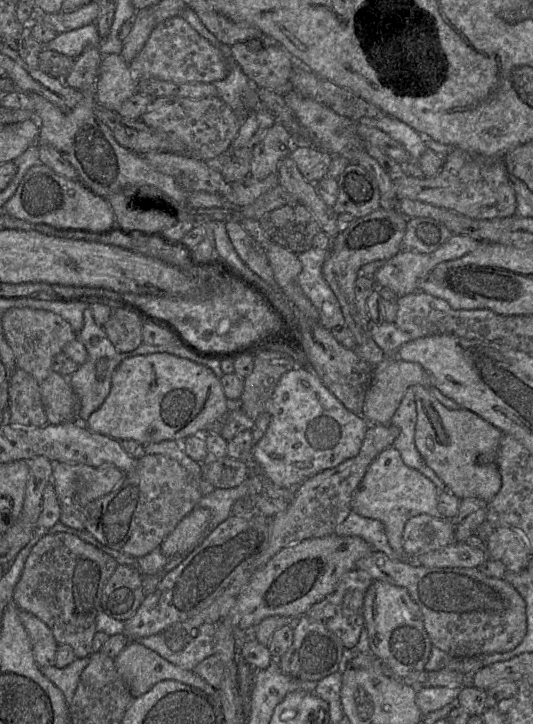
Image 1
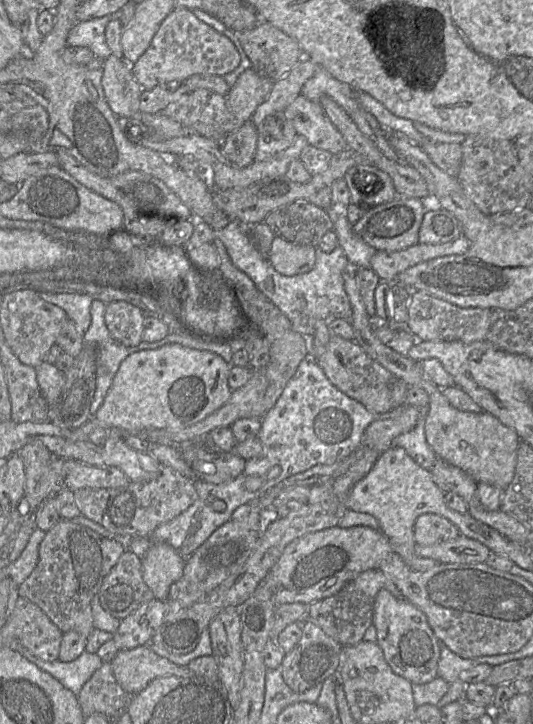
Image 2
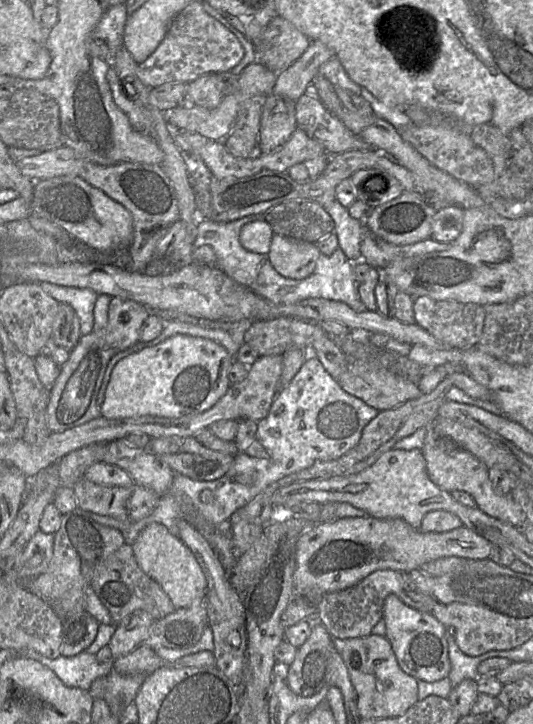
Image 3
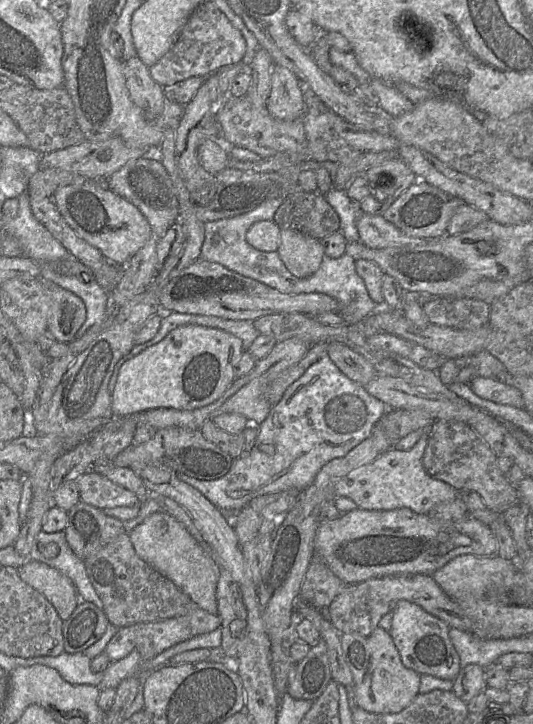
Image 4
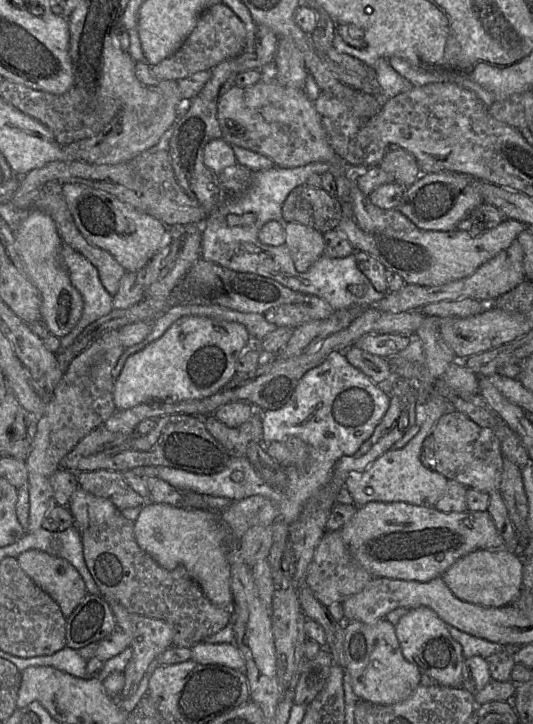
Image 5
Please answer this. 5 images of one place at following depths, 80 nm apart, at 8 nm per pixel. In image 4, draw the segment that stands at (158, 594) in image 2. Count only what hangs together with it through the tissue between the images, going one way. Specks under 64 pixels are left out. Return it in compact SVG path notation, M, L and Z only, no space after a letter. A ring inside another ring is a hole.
M157 511L147 516L129 535L136 554L143 561L171 580L200 608L217 614L219 568L204 545L197 541L182 523L165 511Z

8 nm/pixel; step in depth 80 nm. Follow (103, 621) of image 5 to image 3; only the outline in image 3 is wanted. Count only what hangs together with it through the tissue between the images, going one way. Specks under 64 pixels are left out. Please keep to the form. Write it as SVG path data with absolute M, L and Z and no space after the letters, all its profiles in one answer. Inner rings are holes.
M90 613L63 619L60 653L71 657L85 651L95 640L100 623Z

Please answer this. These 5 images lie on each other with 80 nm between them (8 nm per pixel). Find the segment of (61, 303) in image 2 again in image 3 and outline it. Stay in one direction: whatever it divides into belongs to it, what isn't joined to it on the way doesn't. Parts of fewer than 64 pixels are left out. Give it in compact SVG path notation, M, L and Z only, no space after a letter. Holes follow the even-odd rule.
M48 282L40 283L42 289L59 303L71 305L80 320L82 336L93 332L94 307L98 294L90 288L59 286Z

